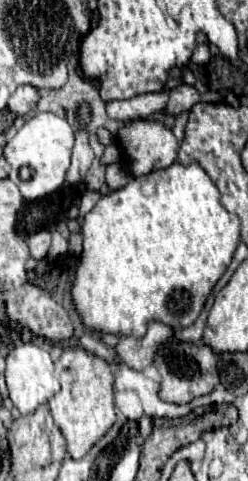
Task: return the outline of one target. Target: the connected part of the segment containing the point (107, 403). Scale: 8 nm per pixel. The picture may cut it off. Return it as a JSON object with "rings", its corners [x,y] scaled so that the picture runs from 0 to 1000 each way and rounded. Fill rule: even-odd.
{"rings":[[[266,723],[242,748],[226,753],[234,790],[250,798],[250,811],[185,836],[210,877],[234,886],[250,906],[266,911],[274,940],[298,956],[323,956],[460,881],[460,821],[520,821],[565,827],[540,811],[468,802],[464,784],[452,782],[452,761],[419,753],[411,744],[347,732],[339,723]]]}

